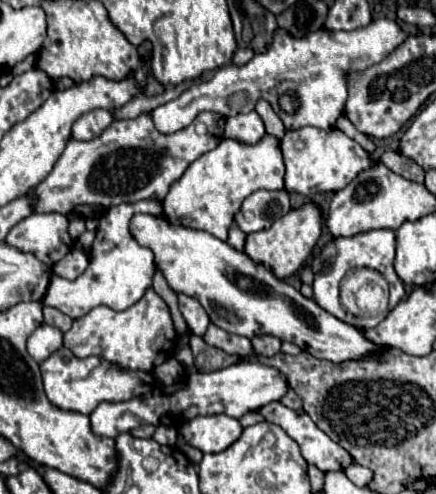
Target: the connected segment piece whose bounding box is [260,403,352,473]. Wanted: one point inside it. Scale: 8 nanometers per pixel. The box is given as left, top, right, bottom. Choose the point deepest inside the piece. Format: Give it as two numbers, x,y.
317,448

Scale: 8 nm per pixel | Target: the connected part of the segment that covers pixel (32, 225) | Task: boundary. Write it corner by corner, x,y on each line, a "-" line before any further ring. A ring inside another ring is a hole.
32,213
14,225
4,241
22,253
34,253
48,267
60,261
74,245
68,235
68,219
54,213

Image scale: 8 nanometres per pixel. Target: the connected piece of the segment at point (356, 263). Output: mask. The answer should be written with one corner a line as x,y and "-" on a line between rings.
378,229
378,231
368,231
368,233
362,233
362,235
354,235
350,239
332,239
326,243
326,247
320,251
320,255
314,257
312,261
312,271
314,271
314,299
316,303
326,309
328,313
332,313
334,317
354,325
354,327
374,327
384,315
378,315
378,317
370,317
366,319
366,313
360,310
360,315
350,315
344,311
344,307
340,305
340,281
346,277
346,271
350,269
356,269
356,267
370,267
374,271
380,271
388,285
390,285
390,307
396,307
396,303
404,297
404,283
398,279
394,267
392,267
392,261
394,261
394,245
396,245
396,239
394,239
394,231
388,231
388,229

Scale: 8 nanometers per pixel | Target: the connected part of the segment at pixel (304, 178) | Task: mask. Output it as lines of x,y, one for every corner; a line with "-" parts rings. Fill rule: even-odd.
302,127
296,131
286,131
280,149
286,165
286,189
290,193
300,193
306,197
312,197
316,193
340,191
346,185
350,185
362,171
376,165
372,155
366,149
362,149
360,143
356,143
336,127

